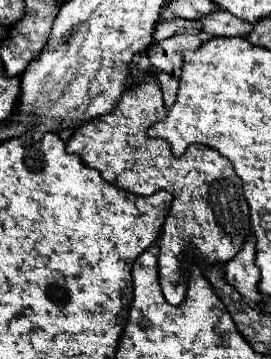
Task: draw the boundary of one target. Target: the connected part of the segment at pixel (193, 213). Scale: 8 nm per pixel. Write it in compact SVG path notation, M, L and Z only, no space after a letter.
M154 75L146 77L146 81L132 91L124 91L122 97L118 99L114 109L108 115L102 115L98 119L82 123L82 127L76 129L76 133L70 137L66 143L68 153L80 155L82 163L90 169L96 169L108 183L130 191L134 195L154 195L156 191L164 189L174 195L170 213L166 217L164 229L162 229L162 239L158 241L160 255L158 255L158 273L160 273L160 285L166 301L170 305L180 305L186 299L186 289L188 289L188 269L194 263L204 261L204 265L220 265L228 263L240 249L242 243L250 237L250 213L248 213L248 203L242 195L242 181L234 173L232 163L222 157L218 151L206 147L206 145L190 145L182 159L176 159L172 151L168 151L166 141L150 139L146 135L146 129L162 121L166 117L166 109L162 103L162 93L160 87L154 79Z

